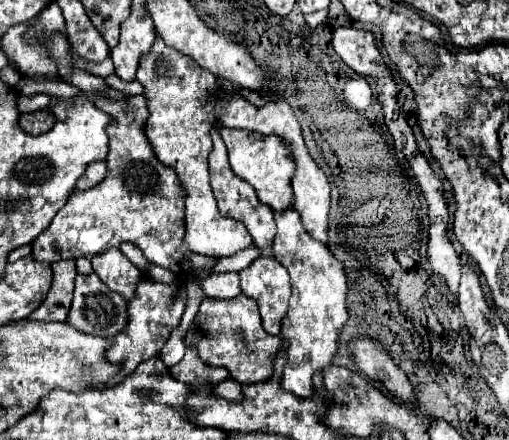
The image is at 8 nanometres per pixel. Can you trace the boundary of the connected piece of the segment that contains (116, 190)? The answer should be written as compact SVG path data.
M51 38L51 58L59 62L59 74L63 74L67 84L79 88L87 100L95 102L99 110L111 114L113 120L107 126L107 176L91 190L73 190L67 204L55 214L47 230L31 242L31 256L43 264L79 258L83 254L77 248L77 240L81 230L87 230L87 256L95 256L111 246L119 246L121 242L133 242L143 250L149 262L163 266L177 276L187 276L203 266L213 266L215 258L191 254L183 244L183 190L177 182L177 174L155 158L143 134L143 124L147 120L145 96L127 96L123 100L103 96L103 92L109 90L103 78L83 74L83 70L71 70L71 54L67 54L67 44L69 42L63 42L63 38Z

